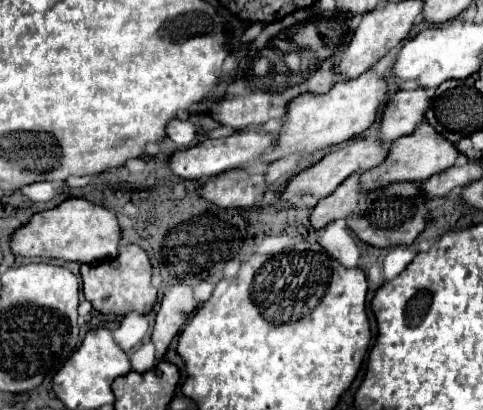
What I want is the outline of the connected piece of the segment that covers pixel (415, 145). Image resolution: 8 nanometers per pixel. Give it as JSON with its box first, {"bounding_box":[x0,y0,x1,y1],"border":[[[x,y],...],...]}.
{"bounding_box":[360,122,460,190],"border":[[[422,122],[412,134],[394,140],[386,160],[382,164],[378,164],[376,168],[362,172],[360,184],[364,190],[376,190],[376,188],[382,188],[386,184],[396,182],[396,180],[420,180],[420,182],[424,182],[430,176],[434,176],[436,172],[444,172],[446,168],[454,166],[458,156],[460,156],[460,152],[456,150],[456,146],[452,142],[448,142],[444,136],[440,136],[430,124]]]}

